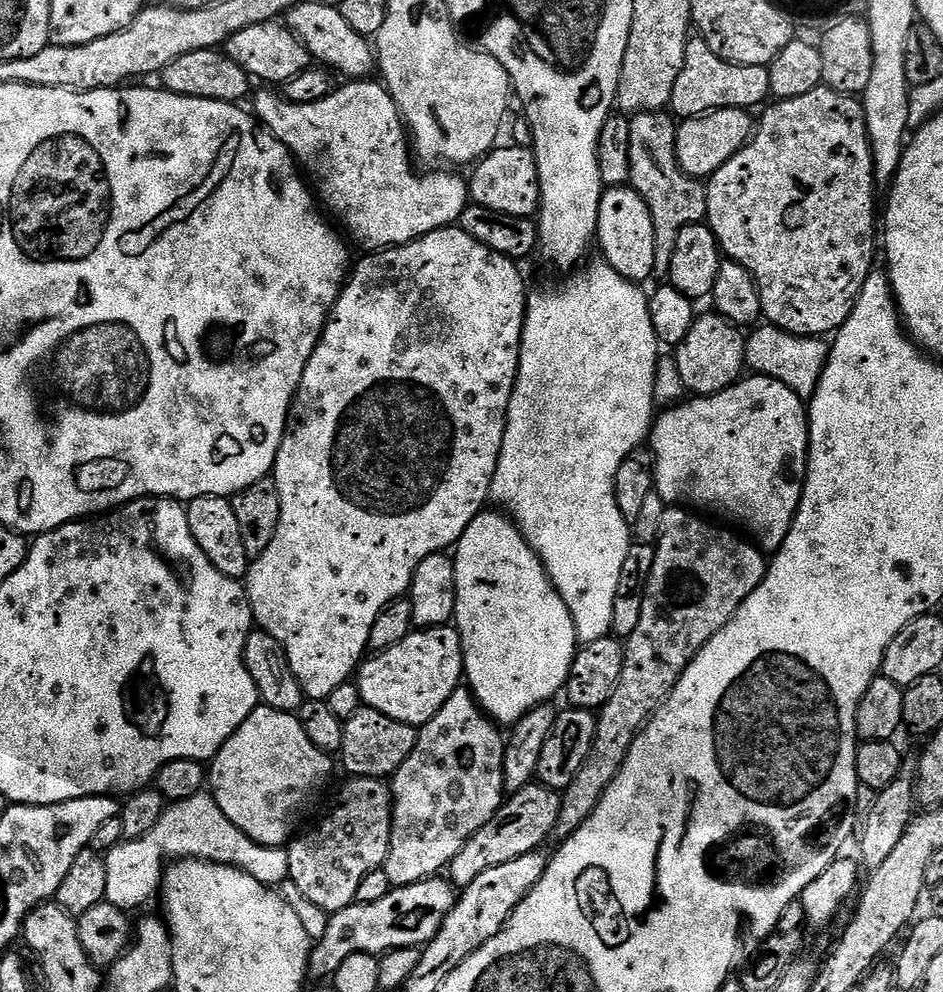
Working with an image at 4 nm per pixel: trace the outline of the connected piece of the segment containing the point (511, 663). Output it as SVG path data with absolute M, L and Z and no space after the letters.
M496 510L492 520L481 519L466 526L454 549L456 562L456 615L454 627L460 632L464 651L464 680L484 715L497 725L511 726L540 704L547 704L568 681L578 641L574 618L562 602L538 554L526 542L515 523Z

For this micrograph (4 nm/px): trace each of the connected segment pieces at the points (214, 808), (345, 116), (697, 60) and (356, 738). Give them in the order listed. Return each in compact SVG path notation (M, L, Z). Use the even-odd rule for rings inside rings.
M205 790L185 800L169 803L164 810L164 820L166 828L168 824L168 852L173 861L208 860L212 864L229 864L269 886L279 886L288 880L290 858L287 847L269 848L250 839L241 828L234 826L234 822L230 822L230 818L226 818L226 814L222 814L211 791Z
M368 78L357 79L356 96L333 94L309 104L295 104L285 100L283 95L276 93L275 96L272 93L275 91L264 90L268 92L260 92L256 96L254 115L263 127L291 150L297 165L307 173L310 180L312 175L311 183L323 207L328 207L344 223L343 231L348 231L364 250L383 250L408 244L439 228L453 227L460 215L468 209L470 184L465 177L463 180L448 172L432 170L429 176L419 176L412 169L414 156L410 151L404 118L387 87L383 83L372 82Z
M692 38L686 46L686 62L682 66L682 74L678 74L678 82L674 82L670 108L677 117L691 118L727 108L756 110L756 107L759 109L765 103L764 99L771 96L770 74L767 67L731 64L718 58L718 54L710 50L704 39Z
M360 707L354 718L344 721L344 737L338 760L344 763L347 775L352 778L384 780L395 776L397 770L410 758L416 745L417 729L406 722L394 722L386 714L378 714L373 708Z

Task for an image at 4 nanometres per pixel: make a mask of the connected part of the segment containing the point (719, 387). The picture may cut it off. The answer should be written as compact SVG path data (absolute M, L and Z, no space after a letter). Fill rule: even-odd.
M697 315L690 334L679 345L675 358L681 370L682 382L689 393L696 396L713 396L726 390L746 372L745 341L746 336L727 315Z

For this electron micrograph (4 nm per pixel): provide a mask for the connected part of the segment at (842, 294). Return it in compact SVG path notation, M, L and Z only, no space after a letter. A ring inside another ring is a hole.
M827 86L810 90L810 94L802 94L802 98L776 100L773 105L773 108L763 109L764 117L761 120L759 117L751 140L742 150L738 150L738 154L734 154L734 158L730 158L730 162L726 162L726 166L722 166L707 181L706 223L716 235L716 241L727 259L729 256L732 260L750 264L751 268L762 277L762 282L760 281L762 316L769 325L775 325L782 332L788 332L792 336L824 338L828 336L827 332L829 334L839 332L840 327L850 318L864 290L864 283L873 275L872 263L876 260L876 248L878 252L878 212L876 216L878 185L872 161L872 143L868 140L864 106L857 97L843 96L841 92L836 92Z

